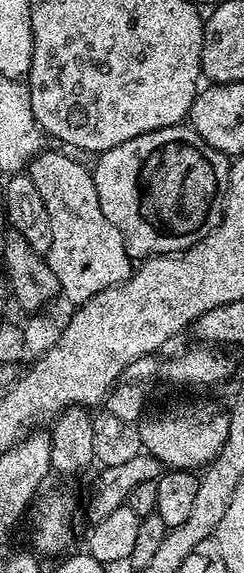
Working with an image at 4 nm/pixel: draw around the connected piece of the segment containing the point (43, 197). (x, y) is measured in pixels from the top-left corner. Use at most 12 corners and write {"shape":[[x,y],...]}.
{"shape":[[41,150],[28,173],[52,225],[44,257],[81,305],[129,279],[91,168]]}

